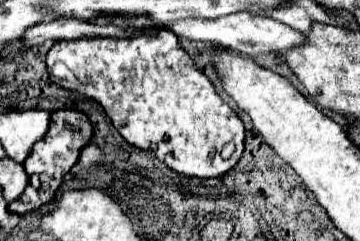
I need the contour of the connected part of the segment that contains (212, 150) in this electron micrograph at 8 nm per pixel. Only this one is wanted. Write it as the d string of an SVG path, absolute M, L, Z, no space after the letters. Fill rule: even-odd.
M163 29L151 37L135 39L77 39L77 41L59 41L47 53L47 69L53 83L63 89L77 91L93 101L97 101L113 127L121 137L137 149L151 151L159 161L163 161L175 173L187 177L221 177L233 169L243 153L245 129L237 113L217 95L213 83L197 69L189 53L179 45L177 35ZM225 143L233 143L233 155L223 161L219 157Z

